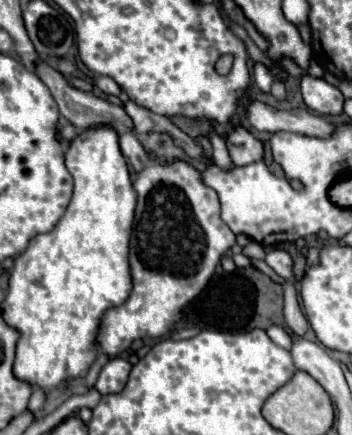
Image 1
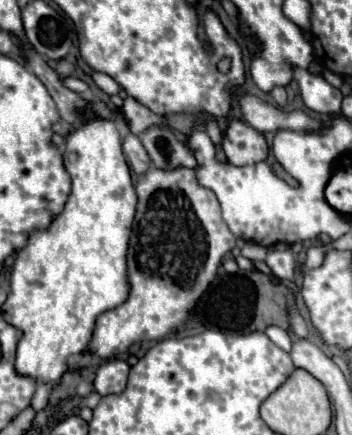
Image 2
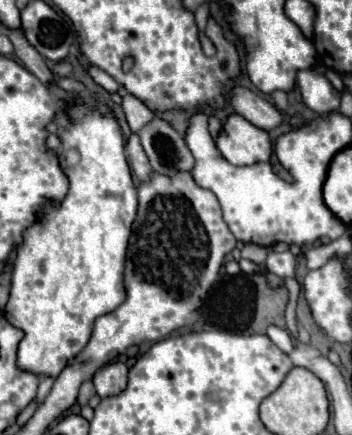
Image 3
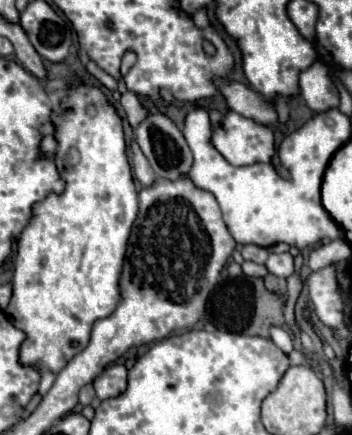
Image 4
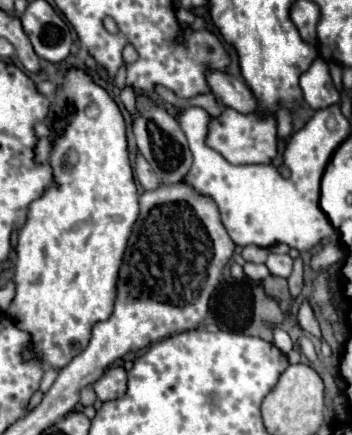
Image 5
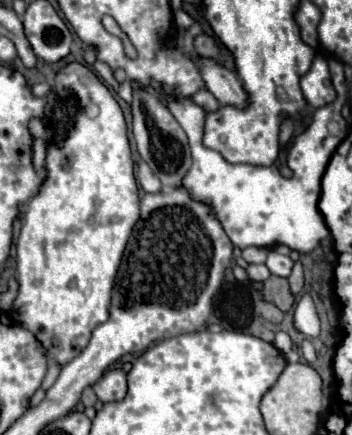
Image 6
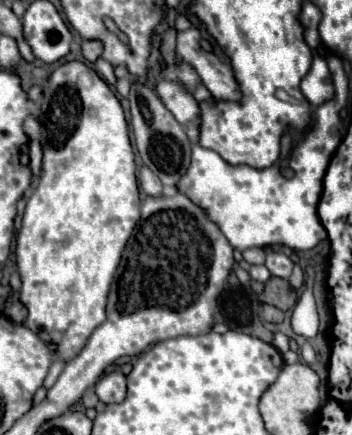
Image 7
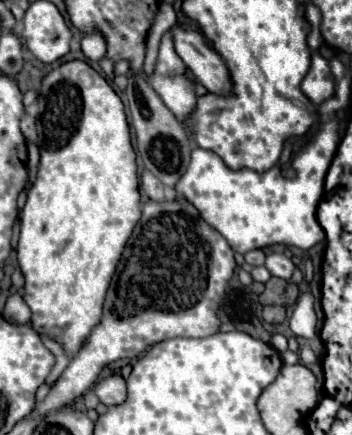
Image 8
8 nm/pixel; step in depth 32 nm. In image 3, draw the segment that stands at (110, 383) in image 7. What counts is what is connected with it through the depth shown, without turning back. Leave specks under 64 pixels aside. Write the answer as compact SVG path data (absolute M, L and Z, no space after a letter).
M122 362L104 364L92 378L96 394L100 398L120 394L126 388L126 376L128 376L128 366L126 364L122 364Z

